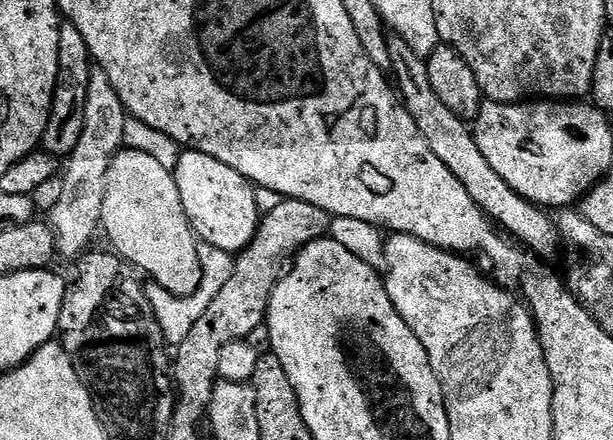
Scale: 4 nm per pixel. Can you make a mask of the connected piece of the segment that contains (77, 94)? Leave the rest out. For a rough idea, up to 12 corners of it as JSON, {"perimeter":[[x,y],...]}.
{"perimeter":[[60,24],[52,112],[42,147],[74,153],[94,60],[76,26]]}

